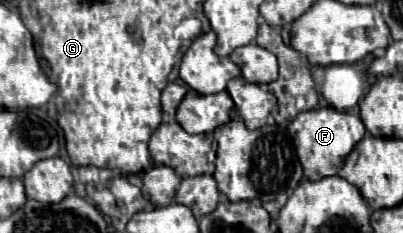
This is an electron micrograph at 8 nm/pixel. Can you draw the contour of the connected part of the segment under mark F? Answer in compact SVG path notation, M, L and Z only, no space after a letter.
M323 107L323 109L311 109L311 111L299 113L291 121L289 131L295 131L293 143L295 143L295 149L297 149L297 157L303 165L305 177L311 179L311 181L317 181L321 177L337 175L345 157L363 139L365 125L363 125L359 115L337 111L333 107Z

